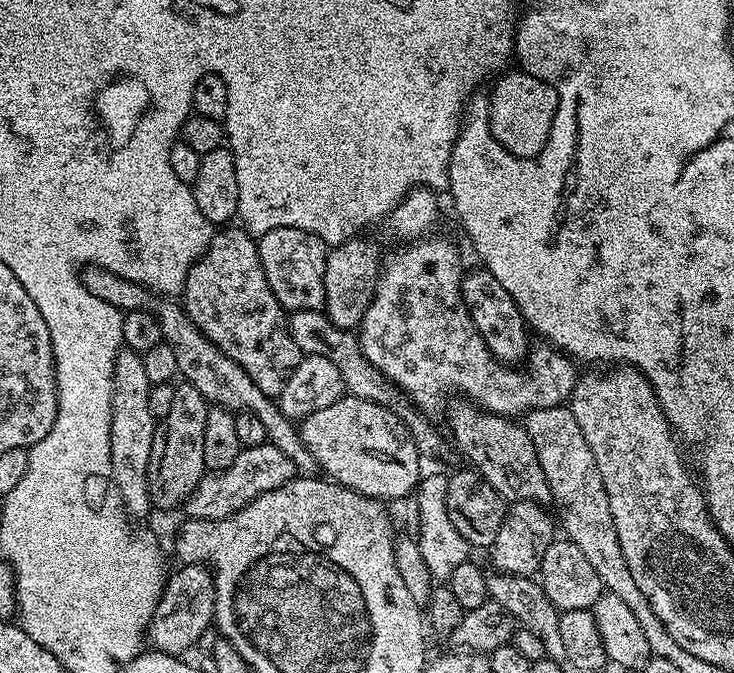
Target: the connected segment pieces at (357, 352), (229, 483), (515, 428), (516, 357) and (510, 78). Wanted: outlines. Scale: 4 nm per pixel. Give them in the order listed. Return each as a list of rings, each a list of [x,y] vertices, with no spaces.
[[[298,310],[291,313],[288,316],[288,329],[296,345],[300,347],[301,353],[309,356],[325,356],[330,362],[334,362],[334,366],[338,366],[338,374],[342,374],[344,387],[351,395],[380,404],[383,408],[391,408],[408,427],[408,432],[412,436],[412,441],[416,443],[416,449],[420,451],[421,457],[436,456],[443,450],[444,440],[436,433],[435,426],[428,421],[431,419],[413,407],[400,389],[395,384],[391,384],[372,365],[366,354],[362,354],[361,343],[355,331],[334,326],[334,322],[330,322],[328,313],[323,310]]]
[[[271,442],[252,447],[241,447],[238,458],[226,466],[221,472],[208,472],[200,479],[194,494],[186,501],[187,515],[194,520],[221,520],[230,518],[238,510],[242,510],[254,498],[266,494],[270,490],[278,490],[286,486],[286,482],[297,479],[298,473],[294,462],[278,450]]]
[[[460,402],[457,408],[451,408],[447,409],[446,417],[448,416],[448,424],[452,427],[452,436],[456,439],[457,446],[464,451],[465,458],[469,460],[465,461],[475,471],[480,472],[482,478],[486,478],[486,482],[490,482],[490,486],[494,486],[494,490],[498,490],[498,494],[505,502],[544,502],[544,499],[549,499],[550,493],[546,482],[546,474],[542,474],[542,466],[538,462],[538,454],[534,450],[534,442],[523,423],[507,416],[497,416],[468,402]]]
[[[480,266],[477,272],[463,273],[460,281],[462,290],[462,302],[466,302],[466,310],[478,330],[478,334],[486,342],[489,351],[492,352],[493,358],[504,365],[520,366],[527,361],[530,351],[528,336],[530,329],[524,323],[524,315],[518,310],[518,306],[506,294],[506,289],[502,287],[502,282],[494,278],[488,269]]]
[[[509,71],[501,75],[489,95],[488,125],[490,132],[502,147],[515,157],[531,160],[542,152],[549,141],[554,116],[558,108],[555,85],[545,77],[535,76],[531,71]]]

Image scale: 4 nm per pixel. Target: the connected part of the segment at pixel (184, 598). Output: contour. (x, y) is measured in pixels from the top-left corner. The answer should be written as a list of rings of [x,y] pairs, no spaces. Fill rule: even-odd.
[[[184,562],[164,581],[164,592],[148,624],[146,640],[157,652],[183,657],[191,653],[204,631],[214,624],[216,614],[216,577],[211,568],[200,562]],[[192,648],[192,649],[191,649]]]

